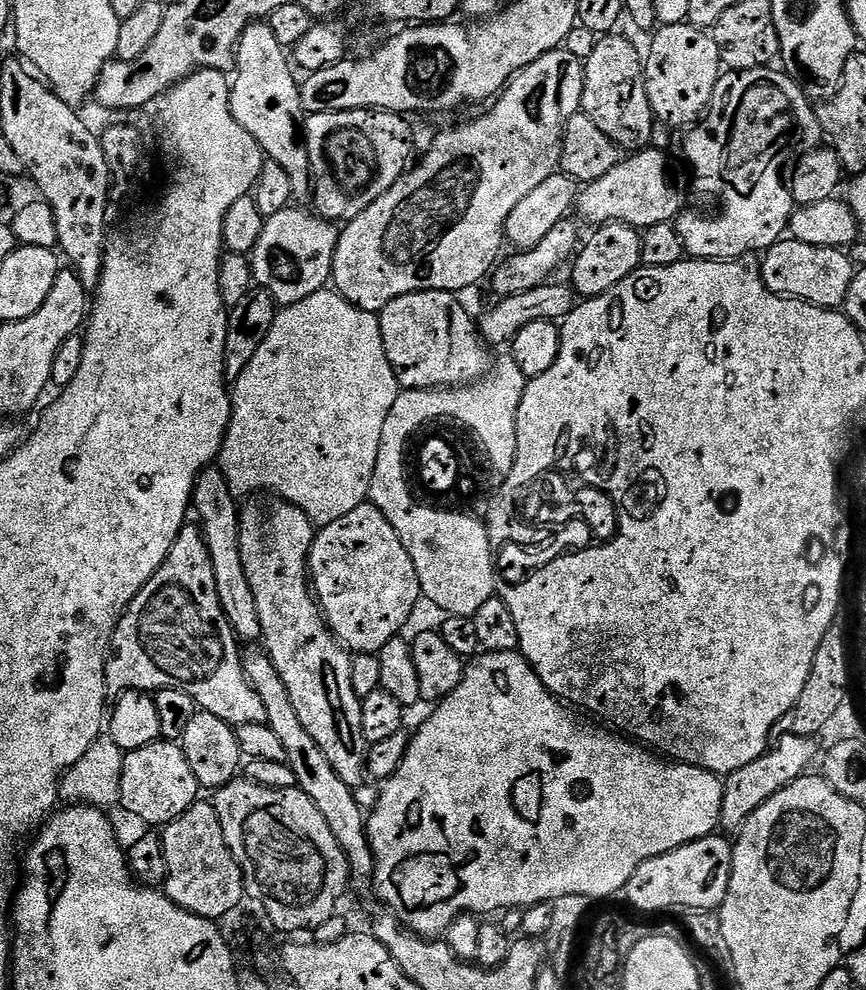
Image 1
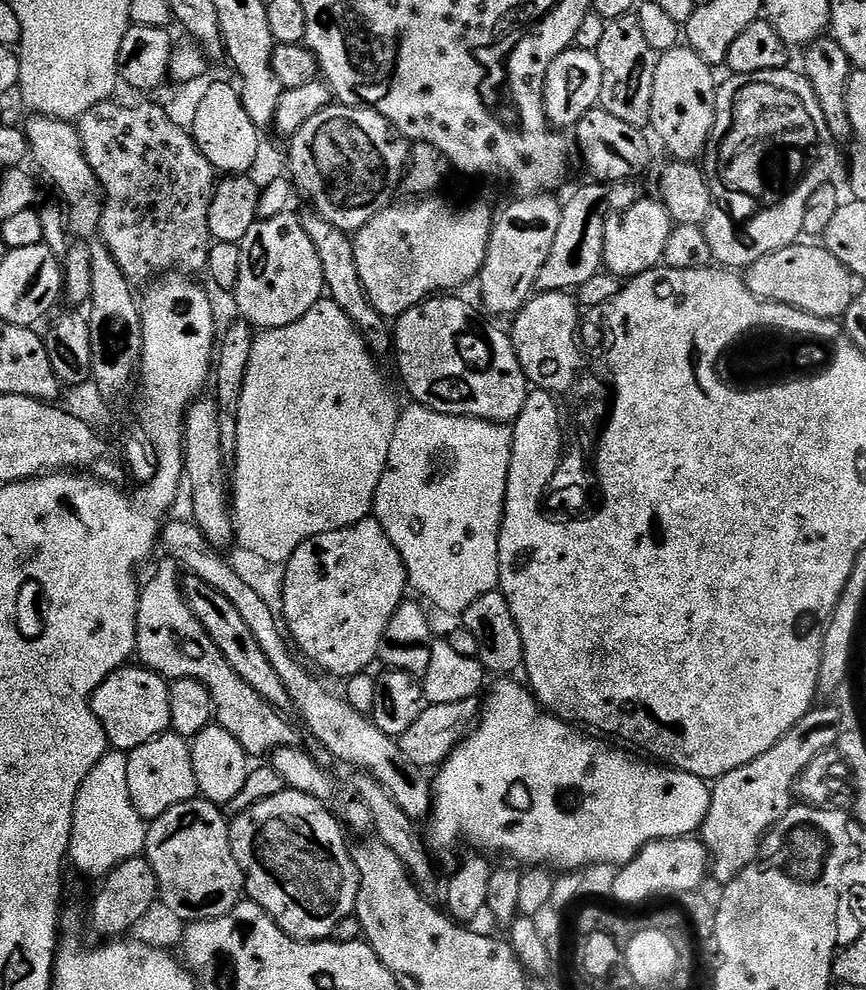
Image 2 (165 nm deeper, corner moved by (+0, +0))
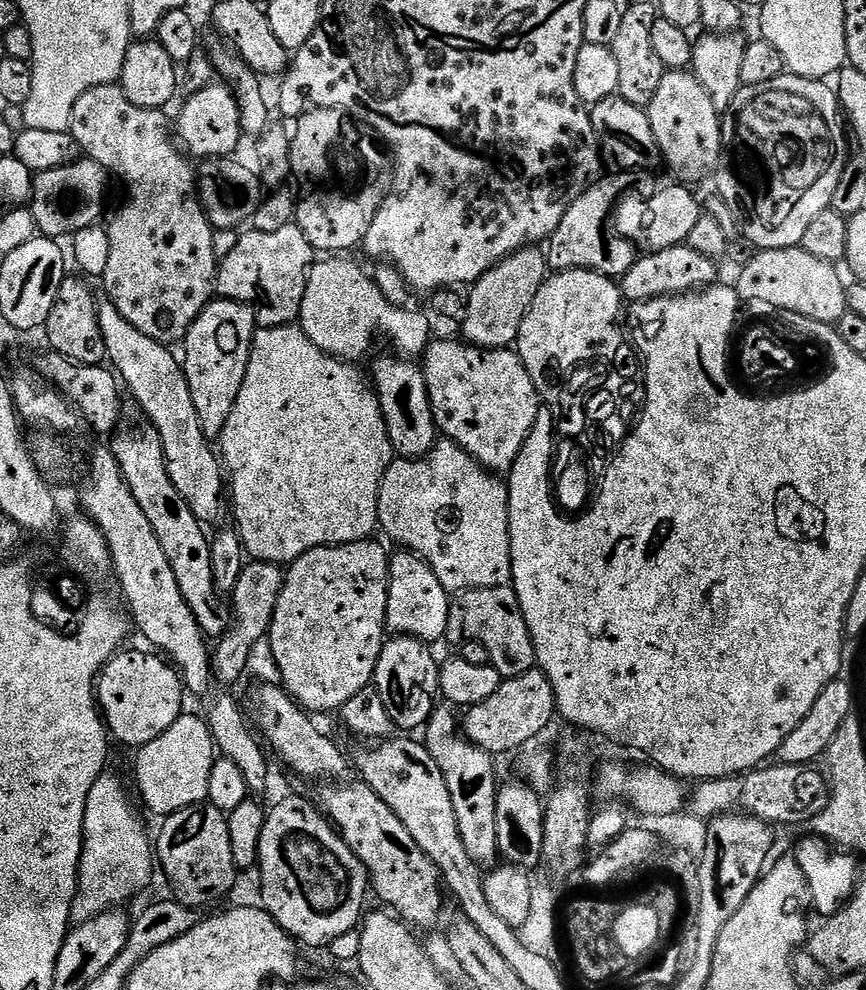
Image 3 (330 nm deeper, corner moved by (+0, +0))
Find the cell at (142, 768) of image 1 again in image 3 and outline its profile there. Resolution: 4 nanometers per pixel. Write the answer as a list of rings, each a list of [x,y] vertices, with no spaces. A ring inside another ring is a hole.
[[[181,714],[178,722],[166,730],[166,734],[158,734],[154,742],[150,742],[146,747],[139,749],[136,756],[136,788],[140,791],[140,796],[144,799],[144,804],[159,818],[167,818],[175,814],[178,810],[189,808],[195,804],[203,804],[207,801],[210,790],[210,770],[214,762],[218,759],[218,749],[216,743],[212,741],[212,731],[208,729],[207,719],[196,716]]]

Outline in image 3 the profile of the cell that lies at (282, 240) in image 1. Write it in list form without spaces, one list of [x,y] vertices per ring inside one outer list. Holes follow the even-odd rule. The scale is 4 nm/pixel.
[[[295,224],[282,226],[282,230],[273,232],[245,231],[240,237],[238,246],[226,254],[224,260],[219,261],[216,270],[215,291],[223,299],[237,300],[240,304],[250,304],[256,310],[256,323],[261,328],[281,328],[284,324],[292,324],[300,315],[302,298],[306,294],[308,272],[314,263],[314,249],[302,234],[302,230]]]

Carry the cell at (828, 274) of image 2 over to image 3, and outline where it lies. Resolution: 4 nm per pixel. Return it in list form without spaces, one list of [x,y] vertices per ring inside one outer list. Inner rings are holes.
[[[802,246],[766,248],[755,255],[734,281],[741,301],[794,310],[794,314],[802,314],[807,320],[816,320],[819,324],[835,325],[848,311],[848,289],[836,273],[836,264],[827,264],[822,258],[806,254]]]

